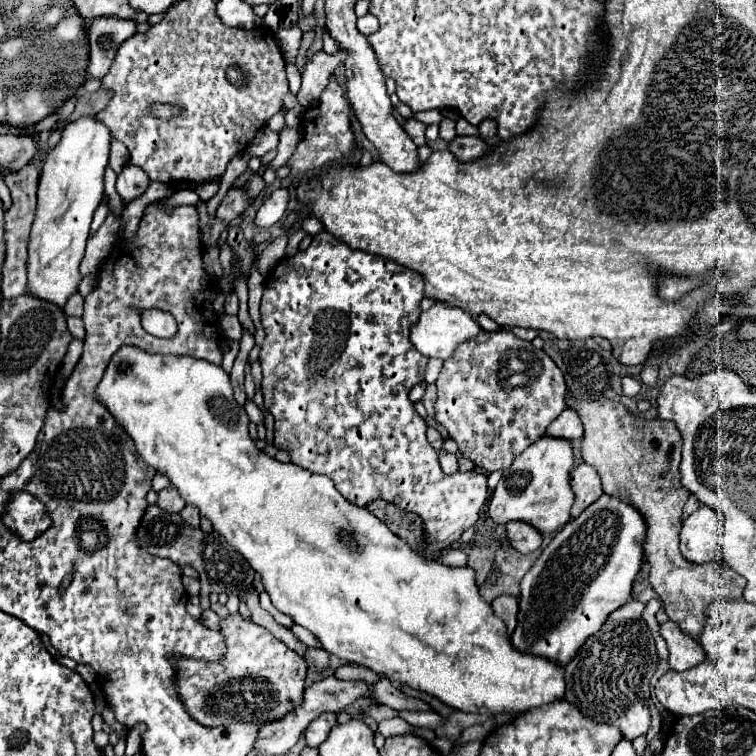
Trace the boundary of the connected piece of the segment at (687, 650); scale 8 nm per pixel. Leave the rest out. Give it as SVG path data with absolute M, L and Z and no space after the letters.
M665 621L661 625L661 635L667 641L669 665L673 671L693 669L705 661L705 653L701 645L695 639L687 637L673 621Z

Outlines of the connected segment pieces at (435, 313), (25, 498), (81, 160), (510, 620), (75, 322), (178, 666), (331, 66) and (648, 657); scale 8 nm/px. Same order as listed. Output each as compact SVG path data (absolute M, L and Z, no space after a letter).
M437 303L437 305L433 305L431 309L427 309L427 311L421 313L419 323L417 323L415 329L411 331L411 341L413 341L415 349L419 349L423 355L427 355L427 357L437 357L437 359L443 359L443 361L445 361L447 357L453 357L455 349L457 349L461 343L477 337L481 331L483 331L483 329L479 327L477 319L475 319L471 313L467 313L465 309L455 307L455 305L447 305L447 303L445 303L445 305L443 305L443 303Z
M19 491L7 503L3 523L15 533L19 533L23 539L31 539L45 531L51 525L51 519L47 517L43 505L35 497L31 497L25 491Z
M79 117L77 121L65 125L65 129L61 131L61 141L47 153L43 165L39 191L37 191L37 213L29 241L29 285L31 285L31 295L57 303L59 307L65 305L67 297L73 295L81 283L79 261L83 259L85 253L85 243L89 237L89 225L93 213L103 197L103 171L107 167L109 143L111 143L111 133L107 125L95 121L95 117Z
M501 595L493 601L493 611L499 619L503 619L503 623L507 625L507 633L511 635L515 631L515 625L517 625L517 613L519 613L517 599L509 597L509 595Z
M67 317L67 325L69 325L69 331L71 331L73 337L77 337L77 339L85 337L85 329L83 329L81 317Z
M231 613L221 619L221 635L225 641L225 655L219 661L197 661L193 657L175 657L175 691L185 707L185 711L203 727L219 727L227 721L249 721L257 727L267 721L277 721L297 709L303 703L305 677L307 677L307 659L297 655L267 629L255 625L251 619Z
M319 51L307 61L307 65L303 69L303 75L301 75L303 77L301 89L297 93L297 99L303 107L309 107L319 99L319 95L327 87L337 63L343 61L345 57L347 57L345 51L339 51L333 55Z
M643 619L639 621L607 621L607 625L603 625L603 629L599 629L599 633L591 635L585 643L583 649L579 649L579 653L575 655L573 661L569 661L569 665L565 667L565 701L569 701L571 705L575 705L585 717L597 721L597 723L609 723L615 725L621 733L623 739L633 741L641 735L647 733L649 725L651 725L651 715L649 715L649 681L657 669L659 657L655 651L655 643L653 637L645 625Z

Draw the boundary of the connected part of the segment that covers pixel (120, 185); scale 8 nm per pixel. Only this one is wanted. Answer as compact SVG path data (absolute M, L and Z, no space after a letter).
M125 165L121 175L117 177L117 193L121 195L121 199L125 203L129 203L129 201L141 197L147 191L149 183L151 181L143 169L139 169L135 165Z

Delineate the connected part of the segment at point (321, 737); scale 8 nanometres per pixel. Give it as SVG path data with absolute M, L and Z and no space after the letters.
M321 713L317 719L313 719L309 723L309 727L305 729L307 745L309 747L319 747L327 739L327 735L329 735L329 731L331 731L331 727L335 723L337 723L337 715L335 713Z

